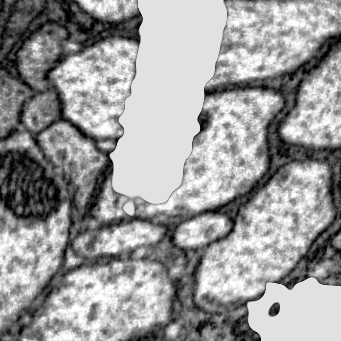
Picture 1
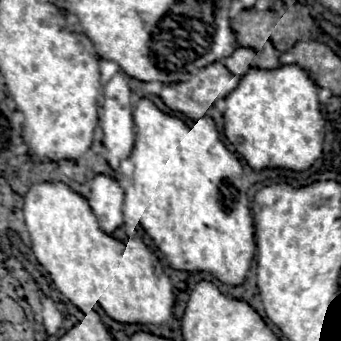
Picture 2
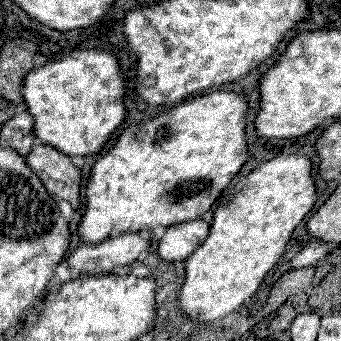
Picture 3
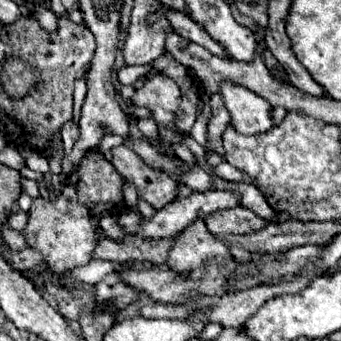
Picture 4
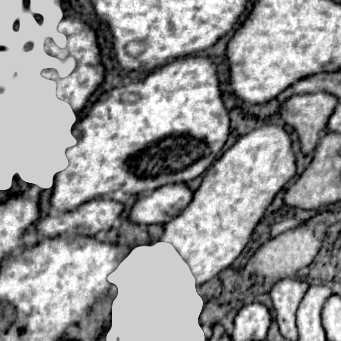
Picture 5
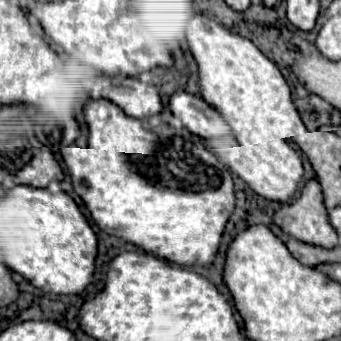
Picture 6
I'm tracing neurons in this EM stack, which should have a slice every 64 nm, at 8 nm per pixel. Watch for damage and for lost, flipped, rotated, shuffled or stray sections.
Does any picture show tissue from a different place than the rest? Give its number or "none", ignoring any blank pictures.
4

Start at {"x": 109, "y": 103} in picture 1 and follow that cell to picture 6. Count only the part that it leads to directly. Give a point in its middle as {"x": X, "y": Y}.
{"x": 46, "y": 238}

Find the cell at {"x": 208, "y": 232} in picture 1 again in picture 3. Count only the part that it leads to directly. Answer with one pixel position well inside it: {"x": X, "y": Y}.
{"x": 181, "y": 241}

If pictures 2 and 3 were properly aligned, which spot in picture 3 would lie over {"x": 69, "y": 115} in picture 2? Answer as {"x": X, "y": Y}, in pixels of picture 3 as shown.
{"x": 129, "y": 300}

